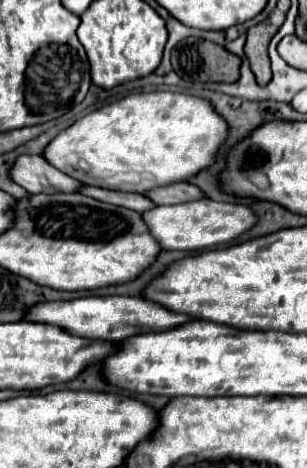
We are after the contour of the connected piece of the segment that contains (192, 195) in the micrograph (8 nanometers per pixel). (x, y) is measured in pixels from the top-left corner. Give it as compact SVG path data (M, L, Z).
M176 182L176 184L170 184L170 186L162 186L162 188L156 188L156 190L148 190L146 196L154 204L180 204L180 202L198 200L204 194L194 184Z

